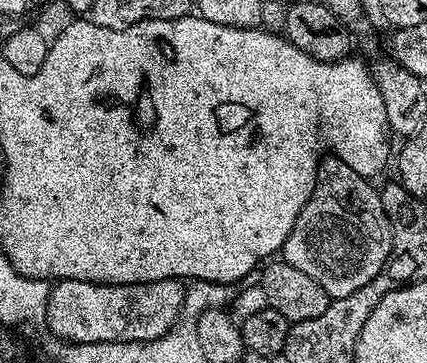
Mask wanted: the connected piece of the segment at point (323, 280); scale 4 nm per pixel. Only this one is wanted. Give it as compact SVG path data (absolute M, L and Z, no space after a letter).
M337 158L321 161L321 175L317 177L314 192L308 198L304 210L300 210L300 218L296 218L296 226L292 226L292 234L284 242L280 256L283 261L296 270L304 270L308 278L320 282L320 286L331 298L339 300L356 290L360 286L368 286L372 278L384 272L391 259L393 246L393 230L390 228L388 214L381 205L379 189L373 188L367 177L356 174L352 166Z

